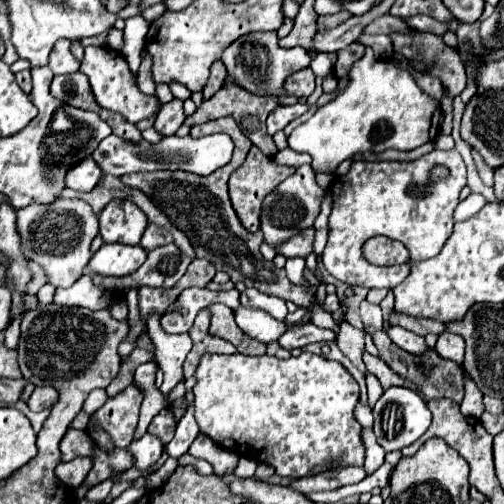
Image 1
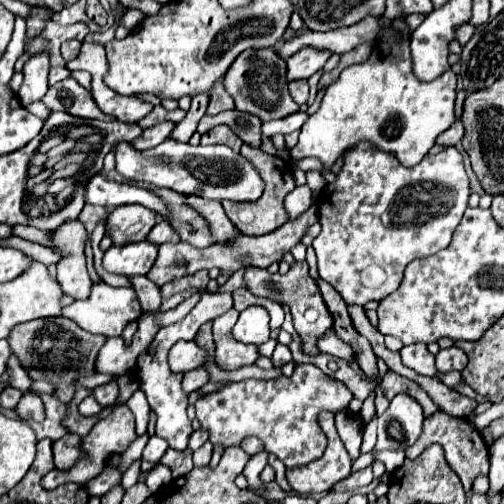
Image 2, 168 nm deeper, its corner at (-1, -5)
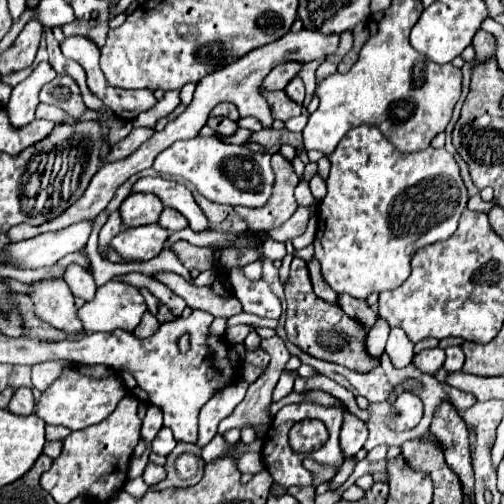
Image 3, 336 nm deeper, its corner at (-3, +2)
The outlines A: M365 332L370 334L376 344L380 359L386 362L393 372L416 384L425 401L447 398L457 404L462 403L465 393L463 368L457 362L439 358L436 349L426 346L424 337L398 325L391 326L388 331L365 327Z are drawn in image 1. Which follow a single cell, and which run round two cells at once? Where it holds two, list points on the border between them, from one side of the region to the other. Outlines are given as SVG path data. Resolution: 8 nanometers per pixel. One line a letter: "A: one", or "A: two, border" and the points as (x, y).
A: two, border (387, 331), (387, 336), (394, 344), (415, 356), (420, 356), (429, 349)

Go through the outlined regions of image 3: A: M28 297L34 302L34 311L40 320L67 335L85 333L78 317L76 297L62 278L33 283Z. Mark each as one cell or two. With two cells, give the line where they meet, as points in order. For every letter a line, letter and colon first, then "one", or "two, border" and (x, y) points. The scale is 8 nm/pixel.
A: one

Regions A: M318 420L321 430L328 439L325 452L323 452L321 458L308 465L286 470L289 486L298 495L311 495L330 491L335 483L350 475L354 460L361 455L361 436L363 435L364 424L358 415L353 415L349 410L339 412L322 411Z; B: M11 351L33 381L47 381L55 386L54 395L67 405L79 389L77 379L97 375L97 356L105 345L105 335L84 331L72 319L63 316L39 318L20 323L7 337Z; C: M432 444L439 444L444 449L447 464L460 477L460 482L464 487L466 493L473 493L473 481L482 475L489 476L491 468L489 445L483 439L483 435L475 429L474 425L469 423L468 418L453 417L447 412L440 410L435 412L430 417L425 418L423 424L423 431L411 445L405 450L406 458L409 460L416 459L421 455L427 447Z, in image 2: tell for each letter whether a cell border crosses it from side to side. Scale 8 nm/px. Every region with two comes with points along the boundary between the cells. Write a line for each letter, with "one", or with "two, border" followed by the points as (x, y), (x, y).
A: two, border (334, 412), (333, 418), (338, 436), (344, 449), (353, 460)
B: one
C: one

